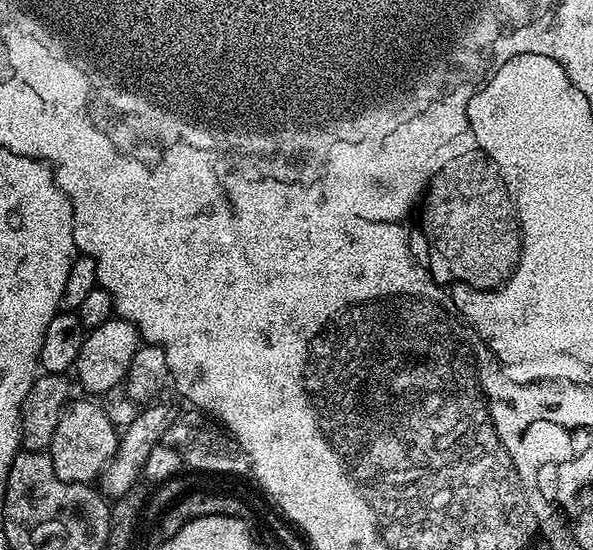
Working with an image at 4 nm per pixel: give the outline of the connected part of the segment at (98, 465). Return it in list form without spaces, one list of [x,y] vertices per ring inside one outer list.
[[[91,398],[84,399],[72,399],[64,408],[61,422],[57,422],[57,430],[53,433],[49,455],[57,478],[74,484],[90,485],[98,481],[103,468],[114,458],[119,446],[120,433],[115,424],[109,422],[102,403]]]

